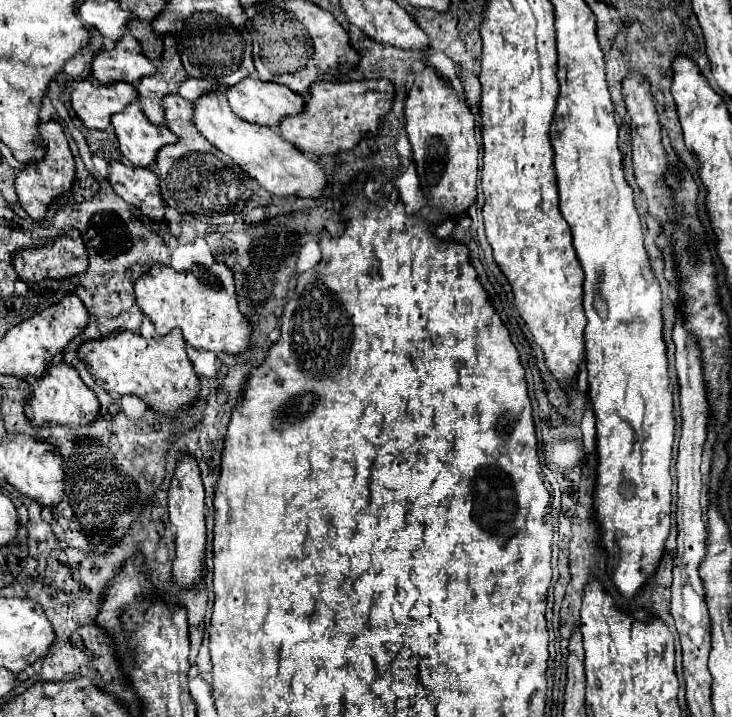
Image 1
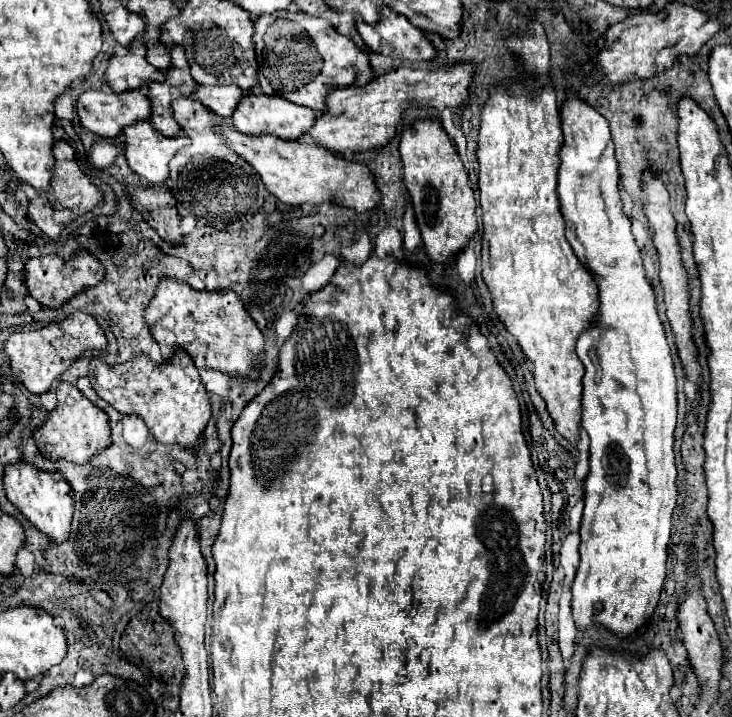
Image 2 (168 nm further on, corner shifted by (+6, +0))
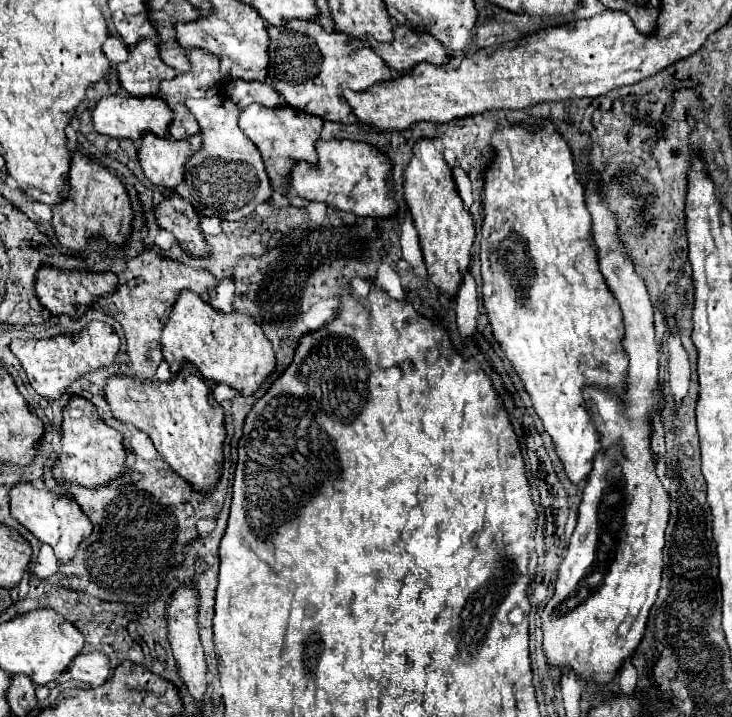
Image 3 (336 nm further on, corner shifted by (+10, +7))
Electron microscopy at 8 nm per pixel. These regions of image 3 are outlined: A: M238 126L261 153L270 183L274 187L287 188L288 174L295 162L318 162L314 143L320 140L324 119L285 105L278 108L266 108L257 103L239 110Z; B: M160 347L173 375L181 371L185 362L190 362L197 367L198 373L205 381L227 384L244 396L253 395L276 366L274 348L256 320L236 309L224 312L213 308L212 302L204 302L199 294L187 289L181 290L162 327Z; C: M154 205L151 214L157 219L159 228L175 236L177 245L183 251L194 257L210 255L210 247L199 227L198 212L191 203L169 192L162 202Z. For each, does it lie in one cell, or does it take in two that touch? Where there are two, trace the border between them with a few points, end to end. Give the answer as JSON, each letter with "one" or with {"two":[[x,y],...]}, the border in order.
{"A":"one","B":"one","C":"one"}

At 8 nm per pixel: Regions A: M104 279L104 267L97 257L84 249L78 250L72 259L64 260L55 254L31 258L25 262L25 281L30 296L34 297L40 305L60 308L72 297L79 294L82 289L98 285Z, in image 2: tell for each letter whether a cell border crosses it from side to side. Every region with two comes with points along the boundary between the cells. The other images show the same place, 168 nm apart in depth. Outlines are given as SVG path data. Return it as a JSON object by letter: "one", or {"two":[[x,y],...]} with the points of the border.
{"A":"one"}

